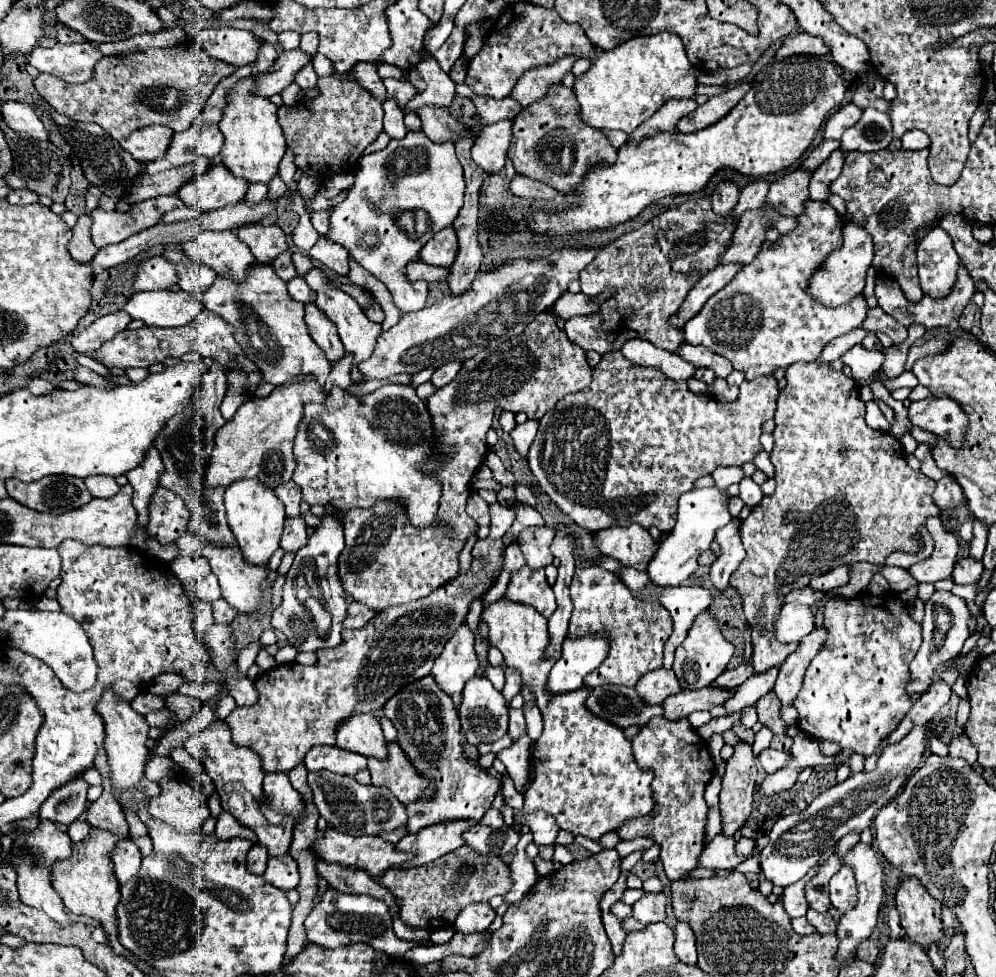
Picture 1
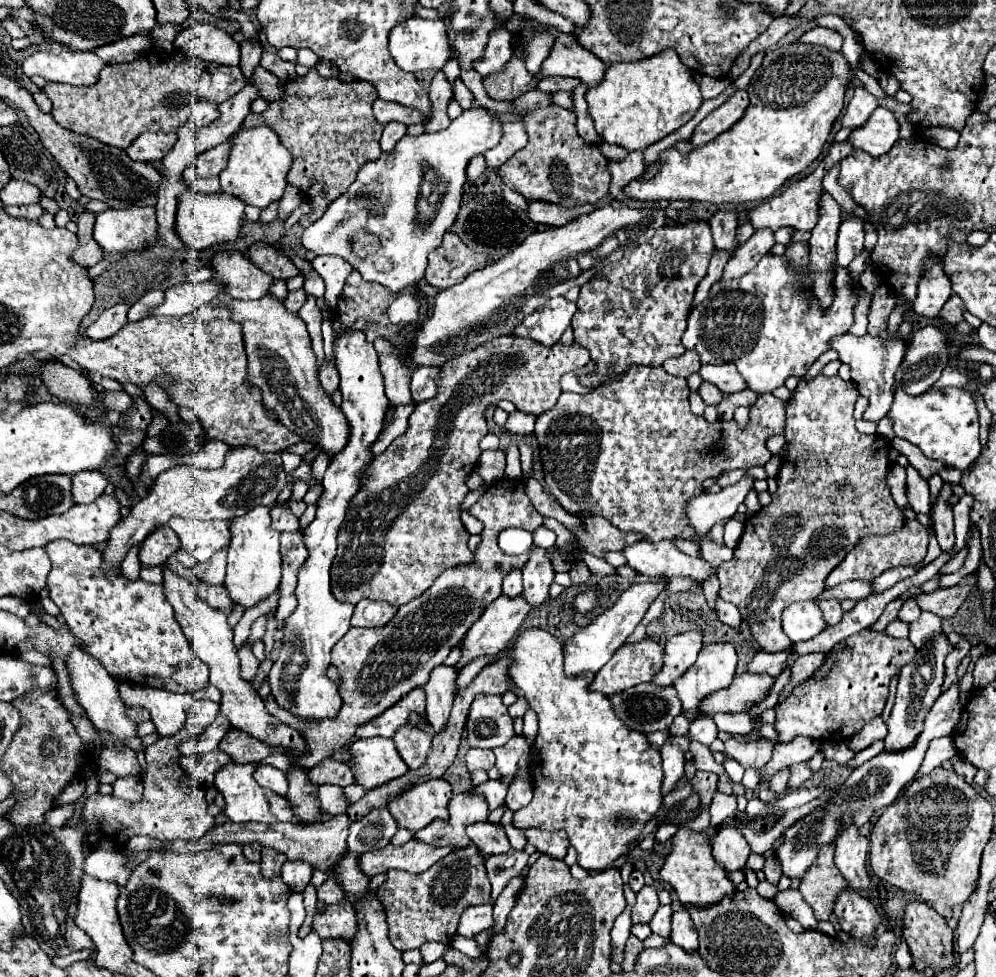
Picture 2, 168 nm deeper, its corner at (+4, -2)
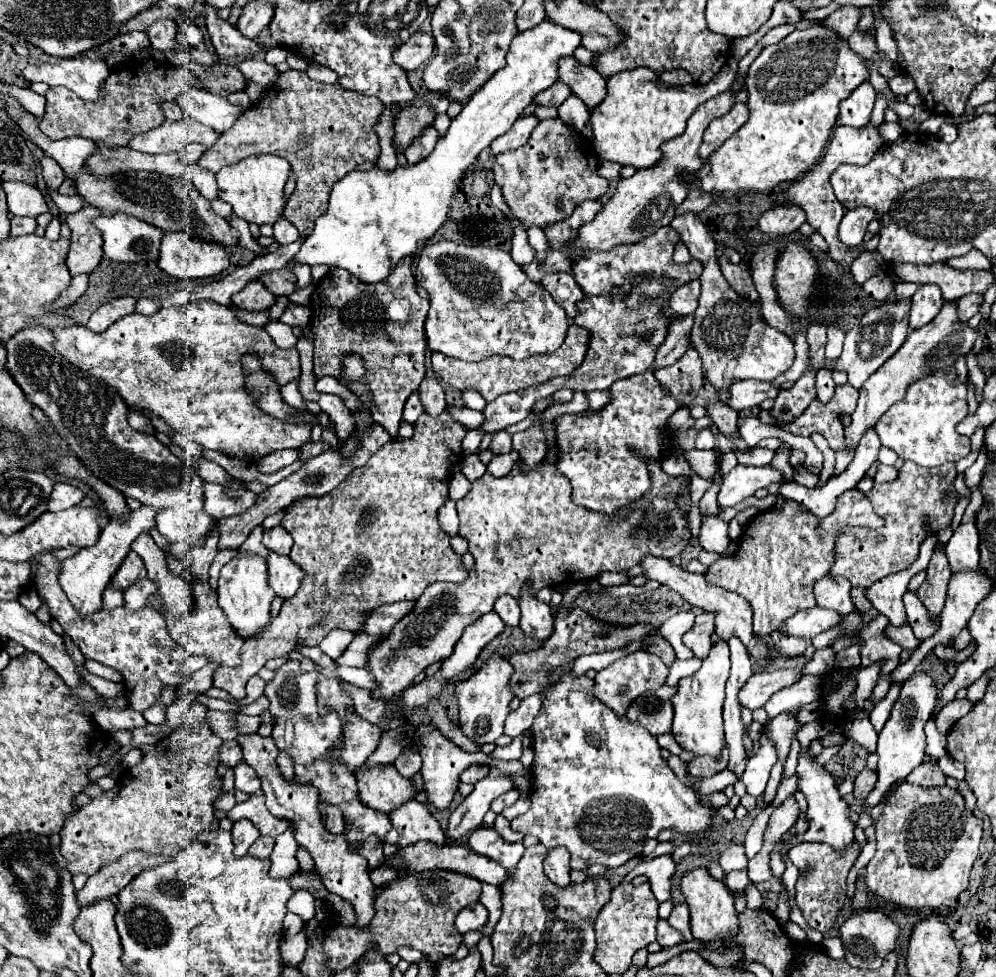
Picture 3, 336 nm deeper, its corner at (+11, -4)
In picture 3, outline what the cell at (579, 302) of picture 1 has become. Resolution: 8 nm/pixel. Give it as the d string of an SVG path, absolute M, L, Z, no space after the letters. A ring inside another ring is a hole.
M452 241L430 243L418 257L414 277L430 297L430 311L426 317L426 341L430 351L440 351L462 361L482 361L490 355L526 359L538 353L552 353L566 339L568 319L564 309L552 301L550 293L540 283L528 279L506 251L496 247L468 247Z

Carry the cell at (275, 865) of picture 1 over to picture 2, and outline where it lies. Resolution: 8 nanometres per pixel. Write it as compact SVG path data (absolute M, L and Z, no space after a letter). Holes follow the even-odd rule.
M263 847L261 851L261 873L265 879L273 879L277 875L281 875L281 867L285 865L287 857L275 849L269 849L269 847Z

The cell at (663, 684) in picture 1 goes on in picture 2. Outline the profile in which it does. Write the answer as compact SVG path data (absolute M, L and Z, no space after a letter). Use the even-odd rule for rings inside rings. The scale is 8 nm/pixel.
M687 631L687 633L681 633L681 635L669 637L667 643L665 643L663 667L653 677L651 683L657 685L657 687L669 687L695 661L699 647L703 647L699 631Z

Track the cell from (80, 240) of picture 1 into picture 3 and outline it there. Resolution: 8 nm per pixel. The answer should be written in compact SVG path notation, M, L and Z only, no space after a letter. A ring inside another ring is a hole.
M84 205L78 213L66 217L66 223L72 231L66 265L72 277L80 273L92 273L102 259L102 235L94 227L94 219L98 215L102 215L98 207Z

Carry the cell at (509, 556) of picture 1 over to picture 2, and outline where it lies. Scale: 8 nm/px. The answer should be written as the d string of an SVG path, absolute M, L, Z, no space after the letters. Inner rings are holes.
M511 569L505 579L503 579L503 593L505 595L519 595L523 591L523 585L521 585L521 571L519 569Z

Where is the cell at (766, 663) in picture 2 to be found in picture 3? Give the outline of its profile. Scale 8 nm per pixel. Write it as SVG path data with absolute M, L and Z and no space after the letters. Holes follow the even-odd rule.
M778 633L772 635L776 650L787 657L797 657L802 655L808 646L812 644L811 639L796 638L793 636L782 637Z

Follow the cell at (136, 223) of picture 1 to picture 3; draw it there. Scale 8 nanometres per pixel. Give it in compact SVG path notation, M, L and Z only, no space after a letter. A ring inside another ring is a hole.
M116 213L112 217L100 215L94 225L104 237L104 255L108 259L120 263L158 259L164 235L162 229L124 213Z

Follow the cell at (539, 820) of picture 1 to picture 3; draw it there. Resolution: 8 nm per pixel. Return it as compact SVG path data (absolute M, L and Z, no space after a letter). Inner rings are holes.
M550 849L544 859L544 873L560 887L568 887L570 881L570 853L566 849Z

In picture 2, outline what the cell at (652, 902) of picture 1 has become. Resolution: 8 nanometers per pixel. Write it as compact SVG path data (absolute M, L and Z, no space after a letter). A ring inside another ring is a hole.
M659 905L655 915L649 921L649 927L653 933L657 933L661 937L669 937L669 933L671 933L671 907Z

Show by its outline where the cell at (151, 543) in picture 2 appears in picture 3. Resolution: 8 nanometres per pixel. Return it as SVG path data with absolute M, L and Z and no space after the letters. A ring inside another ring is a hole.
M130 551L130 553L126 555L126 559L122 561L120 569L116 571L116 575L112 577L110 587L124 591L124 589L128 589L130 585L134 585L134 583L138 583L138 581L142 581L142 579L146 579L144 563L140 561L140 557L138 557L134 551Z

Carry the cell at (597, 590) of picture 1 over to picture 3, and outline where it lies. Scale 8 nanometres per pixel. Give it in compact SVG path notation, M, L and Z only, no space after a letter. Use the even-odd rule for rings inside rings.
M636 651L636 653L630 653L630 655L622 657L622 659L618 659L616 663L612 663L610 667L596 673L594 695L604 705L608 705L616 715L622 717L622 715L626 715L628 707L632 705L632 701L636 697L640 697L648 689L658 689L666 681L666 677L668 677L668 667L660 661L660 657L650 655L646 651Z

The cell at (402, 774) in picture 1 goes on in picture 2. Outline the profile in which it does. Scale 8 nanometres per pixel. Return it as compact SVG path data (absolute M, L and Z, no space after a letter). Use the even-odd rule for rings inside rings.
M427 779L391 797L387 809L397 819L399 827L415 833L433 819L447 819L447 803L451 795L449 781Z

